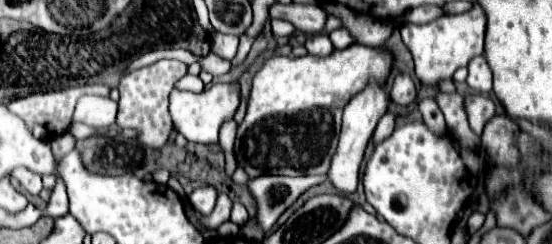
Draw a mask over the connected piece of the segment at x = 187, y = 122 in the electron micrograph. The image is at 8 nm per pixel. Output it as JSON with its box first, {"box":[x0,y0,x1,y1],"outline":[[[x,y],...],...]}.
{"box":[171,83,239,143],"outline":[[[217,83],[201,93],[191,91],[171,91],[171,117],[175,129],[189,141],[189,143],[217,143],[219,127],[225,119],[231,119],[239,107],[239,85],[237,83]]]}

